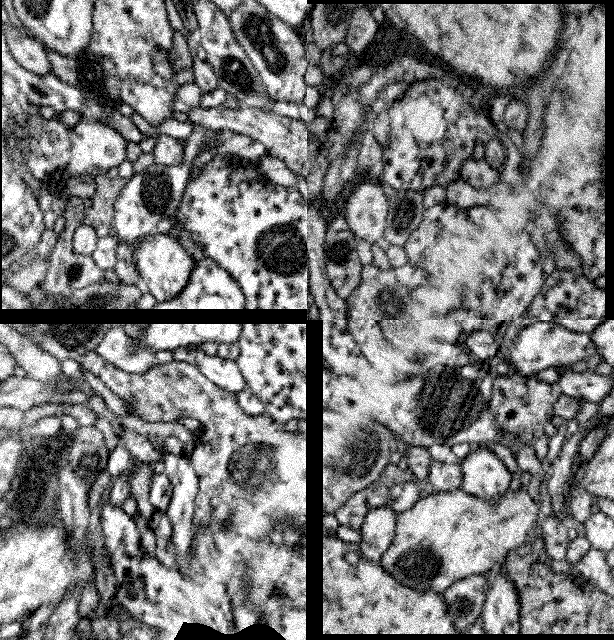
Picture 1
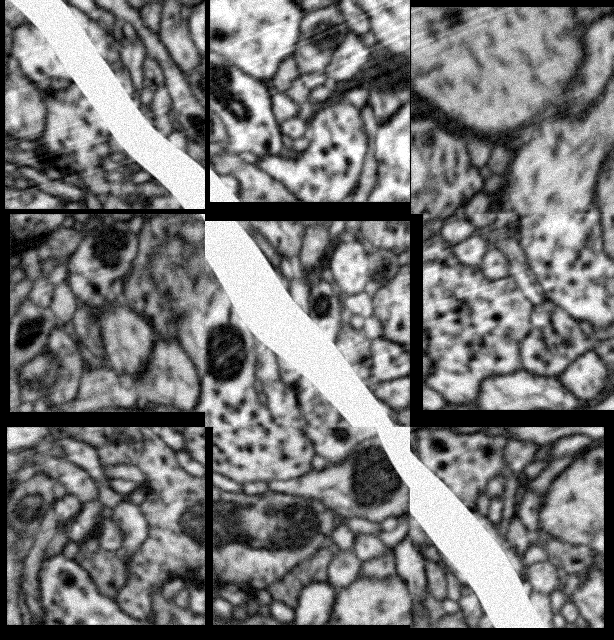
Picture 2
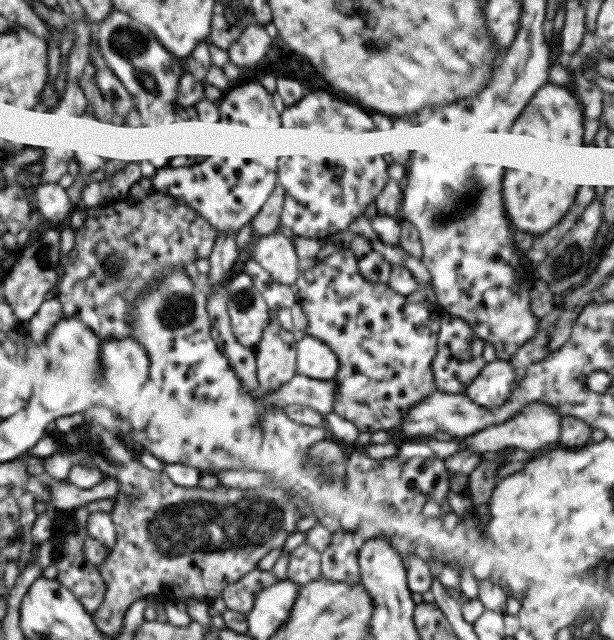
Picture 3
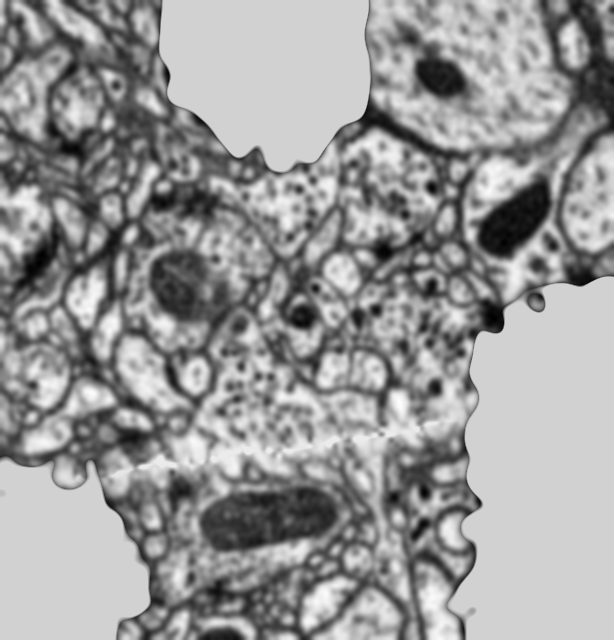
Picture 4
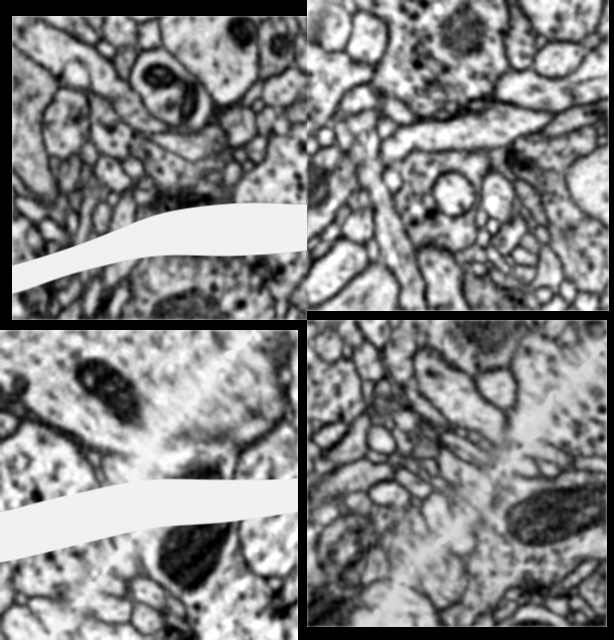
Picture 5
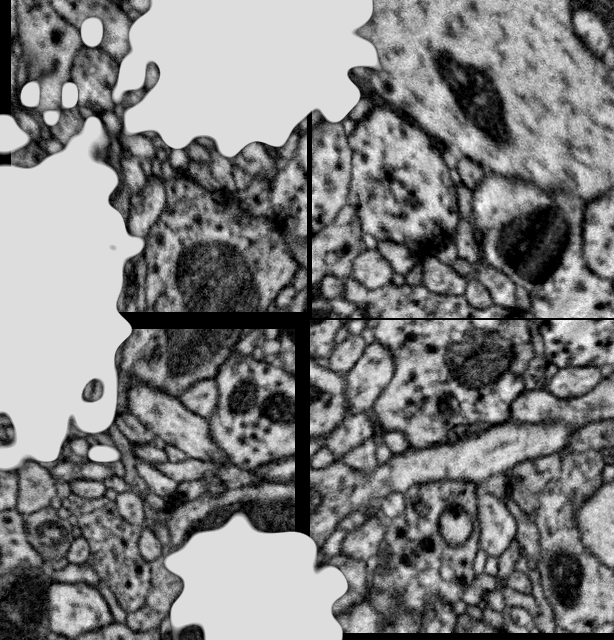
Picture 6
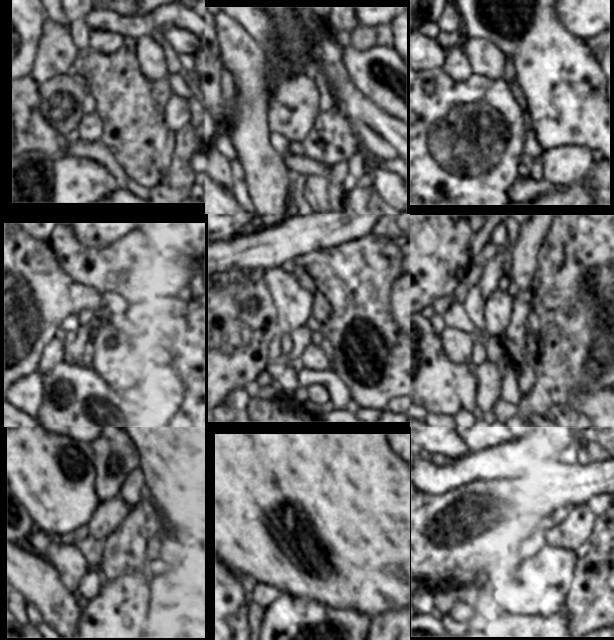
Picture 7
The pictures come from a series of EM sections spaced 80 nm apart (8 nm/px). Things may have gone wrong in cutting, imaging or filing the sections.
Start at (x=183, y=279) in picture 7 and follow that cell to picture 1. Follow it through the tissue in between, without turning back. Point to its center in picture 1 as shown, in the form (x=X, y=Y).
(x=365, y=209)

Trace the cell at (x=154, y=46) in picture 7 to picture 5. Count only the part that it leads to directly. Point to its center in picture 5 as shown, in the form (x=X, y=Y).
(x=436, y=512)

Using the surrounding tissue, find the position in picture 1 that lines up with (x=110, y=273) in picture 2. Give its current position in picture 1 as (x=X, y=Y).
(x=157, y=218)

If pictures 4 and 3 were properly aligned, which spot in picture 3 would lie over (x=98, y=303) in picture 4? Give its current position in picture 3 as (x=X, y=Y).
(x=41, y=295)

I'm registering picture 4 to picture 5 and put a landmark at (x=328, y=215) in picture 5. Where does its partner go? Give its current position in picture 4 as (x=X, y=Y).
(x=331, y=539)

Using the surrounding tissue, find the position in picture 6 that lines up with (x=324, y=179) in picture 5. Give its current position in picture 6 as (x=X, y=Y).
(x=319, y=498)

